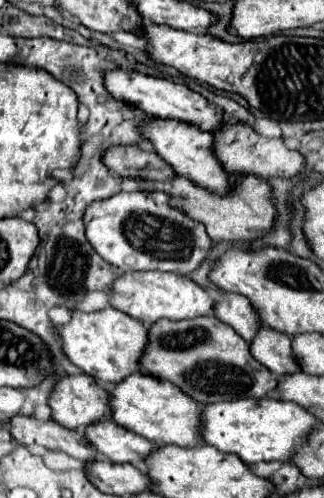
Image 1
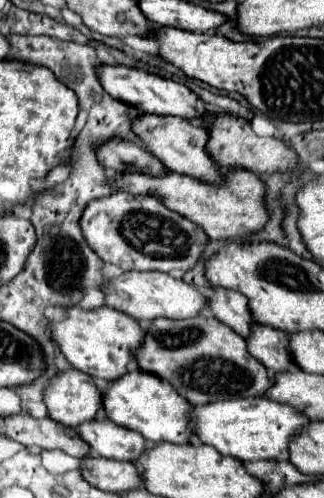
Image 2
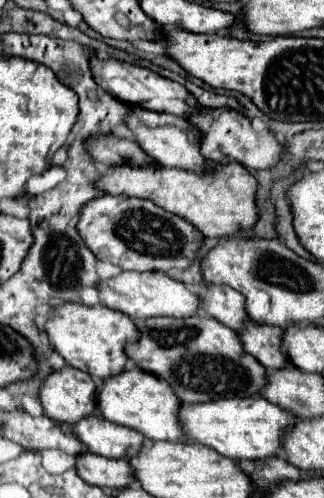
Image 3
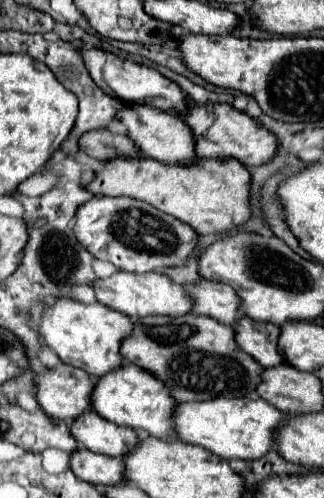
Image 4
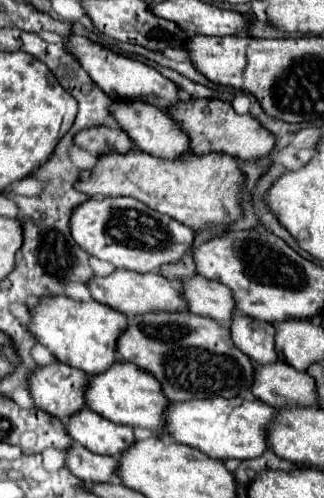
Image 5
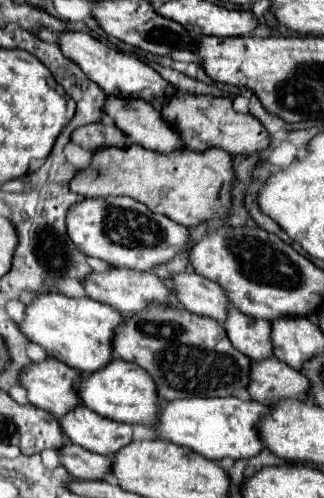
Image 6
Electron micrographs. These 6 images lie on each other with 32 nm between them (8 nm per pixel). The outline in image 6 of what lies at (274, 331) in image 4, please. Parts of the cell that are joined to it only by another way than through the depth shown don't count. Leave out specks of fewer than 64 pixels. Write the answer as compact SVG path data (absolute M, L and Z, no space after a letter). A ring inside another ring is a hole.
M230 306L224 322L224 330L228 332L228 338L234 344L234 348L244 352L250 360L264 360L272 356L268 320L256 320L244 316L242 312Z

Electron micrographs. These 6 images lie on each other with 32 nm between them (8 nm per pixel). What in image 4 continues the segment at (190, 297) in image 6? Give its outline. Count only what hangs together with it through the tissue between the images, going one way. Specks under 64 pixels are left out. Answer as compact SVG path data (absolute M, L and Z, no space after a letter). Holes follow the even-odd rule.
M198 278L188 292L192 300L196 300L196 308L192 308L194 314L210 316L226 326L234 326L240 318L240 298L230 286Z

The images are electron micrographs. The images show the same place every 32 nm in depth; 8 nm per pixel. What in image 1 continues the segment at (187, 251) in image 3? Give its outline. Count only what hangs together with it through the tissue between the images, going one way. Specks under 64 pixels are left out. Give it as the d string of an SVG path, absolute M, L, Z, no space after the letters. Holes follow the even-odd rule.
M118 192L106 200L92 202L84 212L86 238L96 248L96 252L110 264L120 270L160 270L160 272L178 272L186 276L206 258L212 240L208 238L204 226L194 222L184 212L178 212L170 206L170 198L164 192Z

